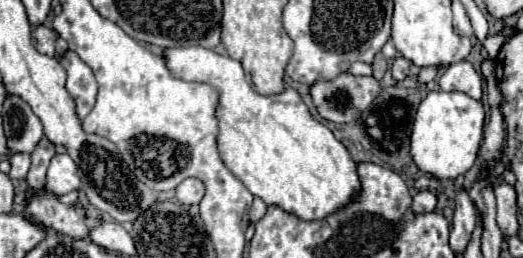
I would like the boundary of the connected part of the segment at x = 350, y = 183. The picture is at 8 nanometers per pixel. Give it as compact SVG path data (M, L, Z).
M202 47L166 49L164 59L174 77L180 77L184 81L202 81L214 85L220 91L218 147L228 169L248 187L254 197L260 197L266 205L274 205L288 213L294 213L302 221L322 221L328 215L338 213L340 209L350 205L350 201L356 201L362 183L356 173L354 157L326 125L314 121L308 107L294 89L286 89L278 95L260 95L248 85L244 69L238 61L226 55L216 55L214 51Z

